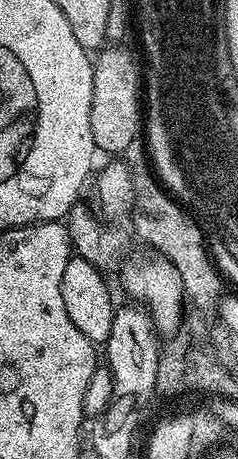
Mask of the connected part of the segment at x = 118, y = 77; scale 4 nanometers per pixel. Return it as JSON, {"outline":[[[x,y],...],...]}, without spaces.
{"outline":[[[106,46],[93,61],[94,93],[92,94],[92,138],[99,153],[122,154],[144,128],[144,80],[138,77],[138,64],[122,46]]]}

